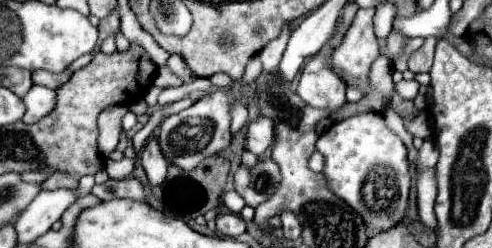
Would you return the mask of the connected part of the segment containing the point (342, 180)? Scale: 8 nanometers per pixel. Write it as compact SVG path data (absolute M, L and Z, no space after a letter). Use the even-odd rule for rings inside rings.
M361 113L361 115L353 115L347 117L339 123L333 123L317 141L317 151L323 155L325 159L325 167L323 167L323 175L327 179L327 187L341 197L349 207L353 207L367 229L379 229L379 231L387 231L395 225L399 225L405 219L405 211L409 205L409 189L411 189L411 177L409 177L409 161L407 161L407 147L405 143L385 125L385 119L381 113ZM375 167L389 167L393 173L393 203L387 203L389 207L383 211L371 211L365 203L363 203L363 185L367 175L375 169Z

